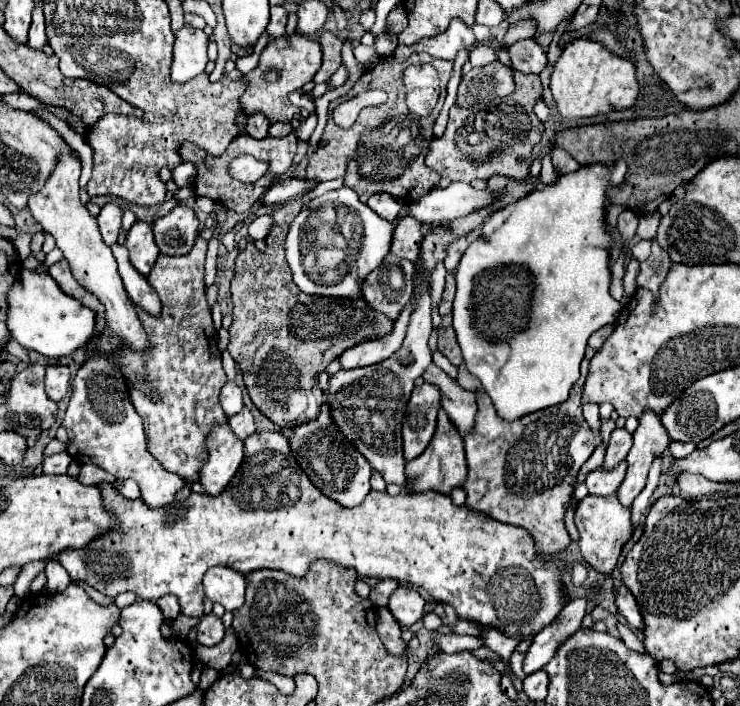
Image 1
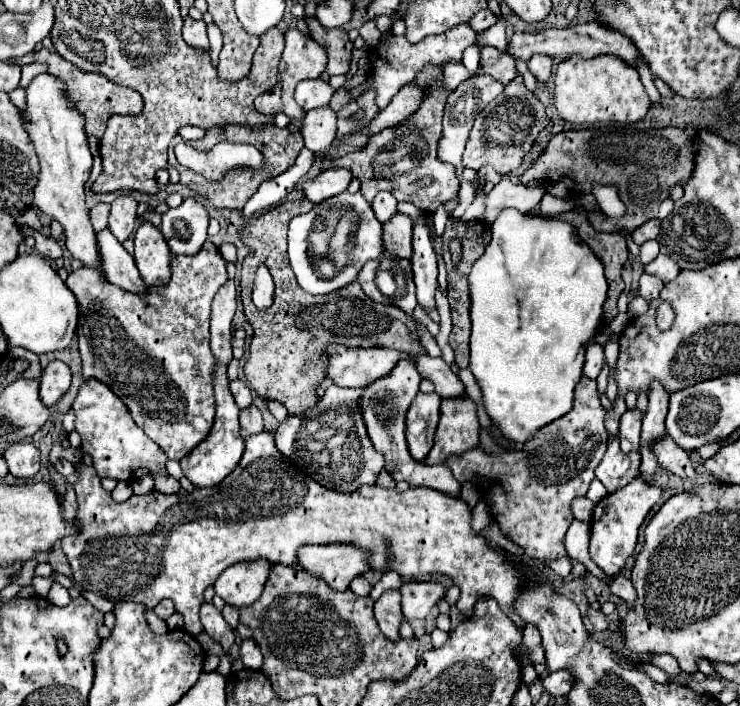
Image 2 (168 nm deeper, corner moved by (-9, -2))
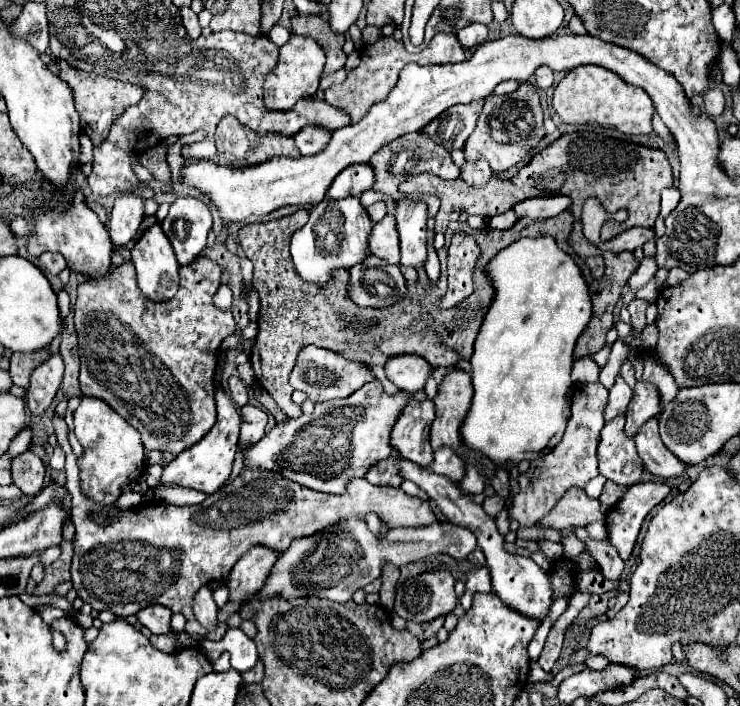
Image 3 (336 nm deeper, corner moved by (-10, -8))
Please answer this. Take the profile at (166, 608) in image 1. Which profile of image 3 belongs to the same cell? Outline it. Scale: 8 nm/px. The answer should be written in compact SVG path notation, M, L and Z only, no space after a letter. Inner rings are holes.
M149 605L137 613L137 619L143 627L147 627L151 633L169 633L169 619L171 611L161 605Z

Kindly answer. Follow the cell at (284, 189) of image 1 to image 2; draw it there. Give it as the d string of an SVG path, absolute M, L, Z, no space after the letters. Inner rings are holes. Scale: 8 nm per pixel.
M328 169L328 171L322 171L318 177L304 181L302 189L312 203L322 203L346 191L350 179L352 179L352 173L348 169Z

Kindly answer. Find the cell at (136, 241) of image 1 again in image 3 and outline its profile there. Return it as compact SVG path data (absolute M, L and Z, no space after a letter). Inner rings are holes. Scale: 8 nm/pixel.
M159 223L151 225L141 239L135 243L135 247L131 249L131 263L135 265L137 271L137 287L141 289L141 293L151 299L151 301L167 301L177 293L177 285L179 285L179 277L177 277L177 269L179 263L175 259L173 247L167 239L167 235L163 235L163 229Z

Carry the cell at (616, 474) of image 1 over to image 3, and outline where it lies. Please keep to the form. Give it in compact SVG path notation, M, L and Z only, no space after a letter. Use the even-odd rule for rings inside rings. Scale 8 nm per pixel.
M625 415L605 423L597 447L599 473L617 485L635 485L643 473L643 463L635 451L633 437L625 435Z

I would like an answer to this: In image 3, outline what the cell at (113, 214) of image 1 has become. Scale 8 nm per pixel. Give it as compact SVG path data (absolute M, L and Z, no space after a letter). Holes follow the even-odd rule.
M125 193L115 199L109 217L109 237L115 247L121 247L133 239L145 217L143 199L135 193Z

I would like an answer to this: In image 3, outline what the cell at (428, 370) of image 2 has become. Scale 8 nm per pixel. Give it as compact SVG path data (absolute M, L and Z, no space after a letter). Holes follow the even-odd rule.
M415 353L395 355L385 363L387 379L405 391L419 391L421 387L425 387L429 369L431 365Z

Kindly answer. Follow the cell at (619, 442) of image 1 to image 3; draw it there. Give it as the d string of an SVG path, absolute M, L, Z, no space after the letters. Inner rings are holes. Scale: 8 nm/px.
M637 381L635 389L633 389L633 399L625 413L625 417L627 417L625 433L633 437L645 421L649 421L651 417L657 417L659 413L661 413L659 391L655 391L655 387L651 387L651 383L647 383L647 381Z

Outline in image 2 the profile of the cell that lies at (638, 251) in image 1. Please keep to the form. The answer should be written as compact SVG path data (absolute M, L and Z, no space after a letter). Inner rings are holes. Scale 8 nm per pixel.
M658 255L658 257L656 257L652 263L648 263L644 269L646 269L648 273L652 273L652 275L662 277L664 283L672 281L672 279L680 273L680 267L678 267L670 257L666 257L666 255Z

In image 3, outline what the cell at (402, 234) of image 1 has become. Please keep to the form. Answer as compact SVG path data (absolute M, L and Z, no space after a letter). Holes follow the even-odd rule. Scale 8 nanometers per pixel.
M385 215L379 223L373 225L371 235L369 235L369 253L377 255L379 259L399 265L399 237L395 229L395 219L393 215Z

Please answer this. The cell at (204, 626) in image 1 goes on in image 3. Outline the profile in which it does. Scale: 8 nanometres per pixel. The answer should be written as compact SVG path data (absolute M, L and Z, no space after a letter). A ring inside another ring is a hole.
M203 585L197 593L195 593L195 599L193 599L193 611L195 611L195 619L207 627L209 631L215 629L217 625L217 605L211 597L211 589L207 585Z

